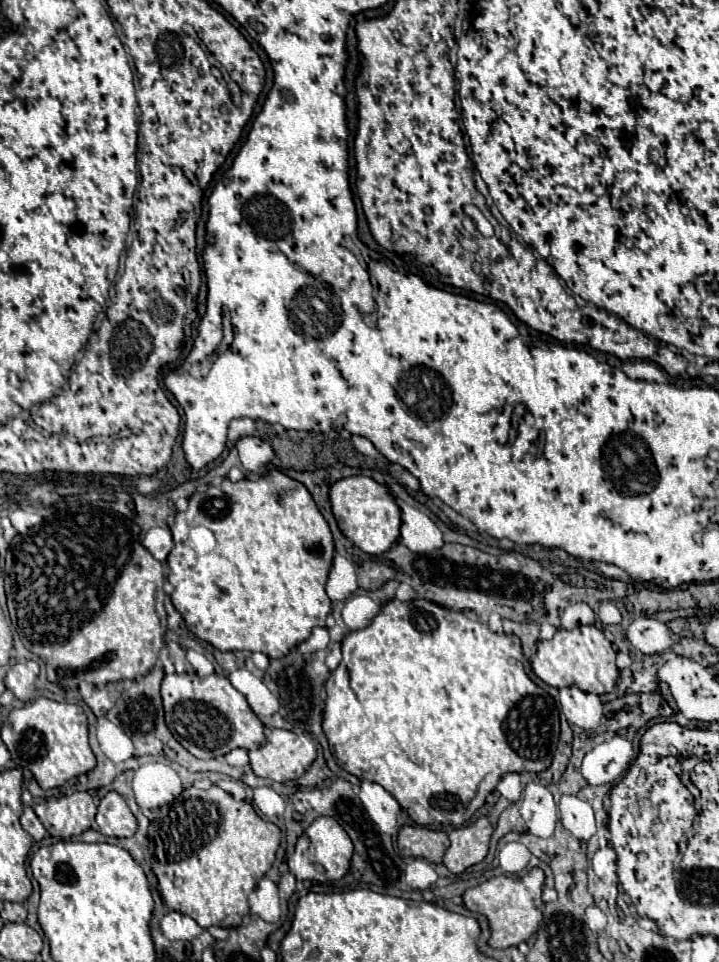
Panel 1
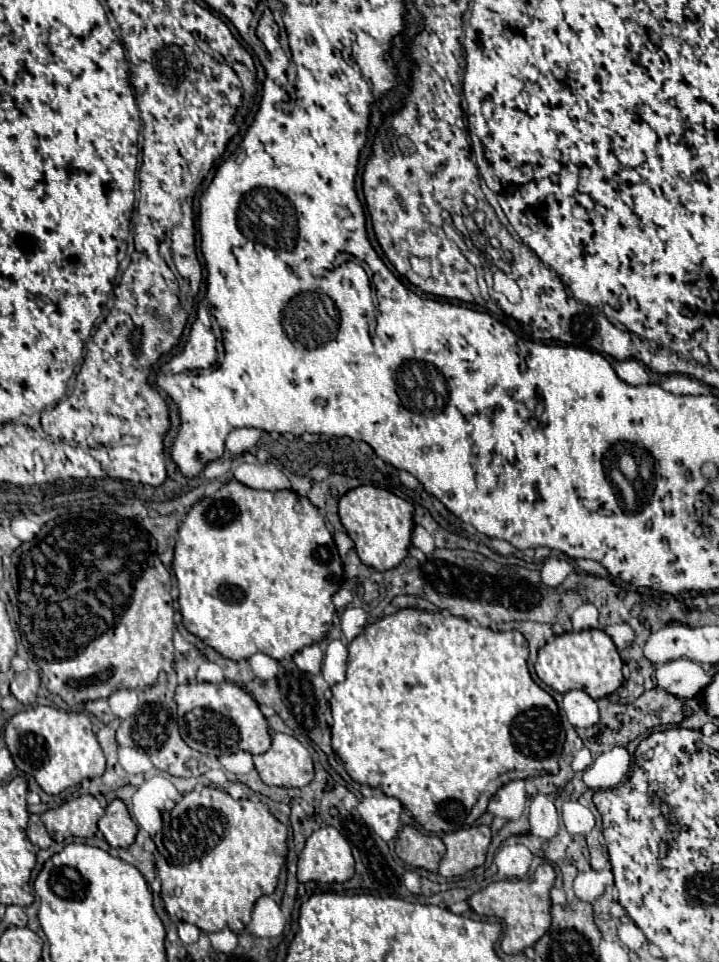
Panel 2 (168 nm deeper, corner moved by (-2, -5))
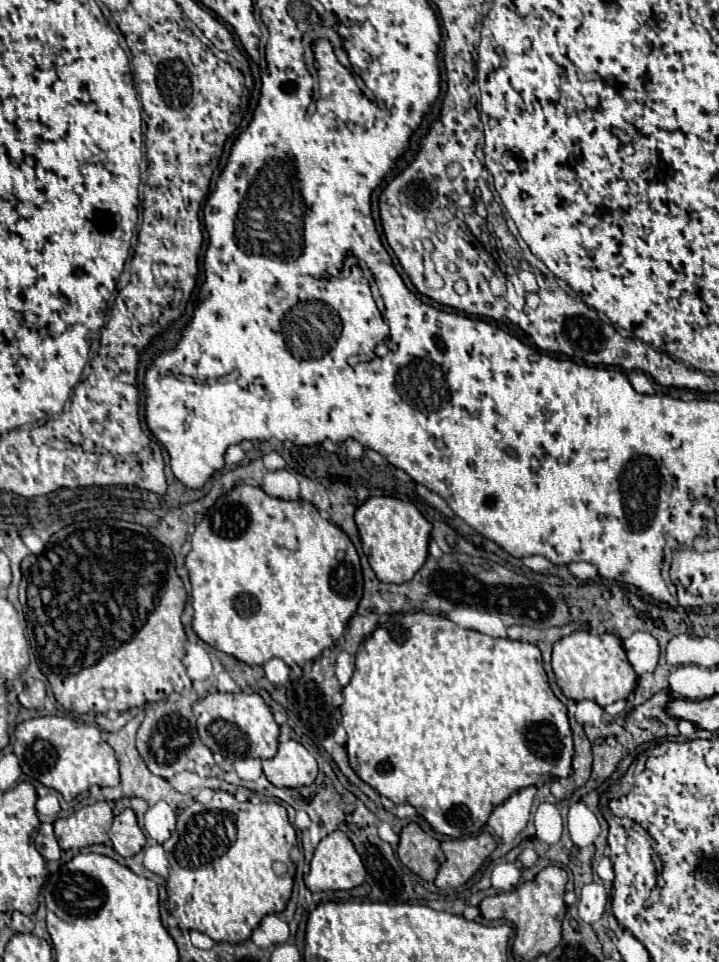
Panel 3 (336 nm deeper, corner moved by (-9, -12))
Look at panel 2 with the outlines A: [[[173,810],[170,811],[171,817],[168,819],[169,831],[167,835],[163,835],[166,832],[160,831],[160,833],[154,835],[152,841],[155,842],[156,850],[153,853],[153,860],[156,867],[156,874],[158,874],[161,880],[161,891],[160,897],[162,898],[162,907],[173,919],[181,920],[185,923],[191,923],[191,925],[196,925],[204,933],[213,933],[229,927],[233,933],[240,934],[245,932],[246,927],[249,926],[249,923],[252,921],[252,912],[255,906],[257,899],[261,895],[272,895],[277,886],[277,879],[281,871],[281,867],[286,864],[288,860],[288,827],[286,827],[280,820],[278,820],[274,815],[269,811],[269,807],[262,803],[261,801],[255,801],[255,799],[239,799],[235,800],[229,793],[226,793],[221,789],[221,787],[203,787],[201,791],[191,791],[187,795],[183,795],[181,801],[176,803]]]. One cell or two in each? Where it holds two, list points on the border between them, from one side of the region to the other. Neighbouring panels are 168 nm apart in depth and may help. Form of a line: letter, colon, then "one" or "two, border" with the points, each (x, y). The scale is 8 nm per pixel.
A: one

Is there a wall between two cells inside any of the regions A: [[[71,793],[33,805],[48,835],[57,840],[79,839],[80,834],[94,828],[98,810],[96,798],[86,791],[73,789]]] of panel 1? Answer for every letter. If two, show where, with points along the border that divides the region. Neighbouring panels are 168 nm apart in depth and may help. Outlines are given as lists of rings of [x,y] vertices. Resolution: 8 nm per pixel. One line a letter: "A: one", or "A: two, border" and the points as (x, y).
A: one

